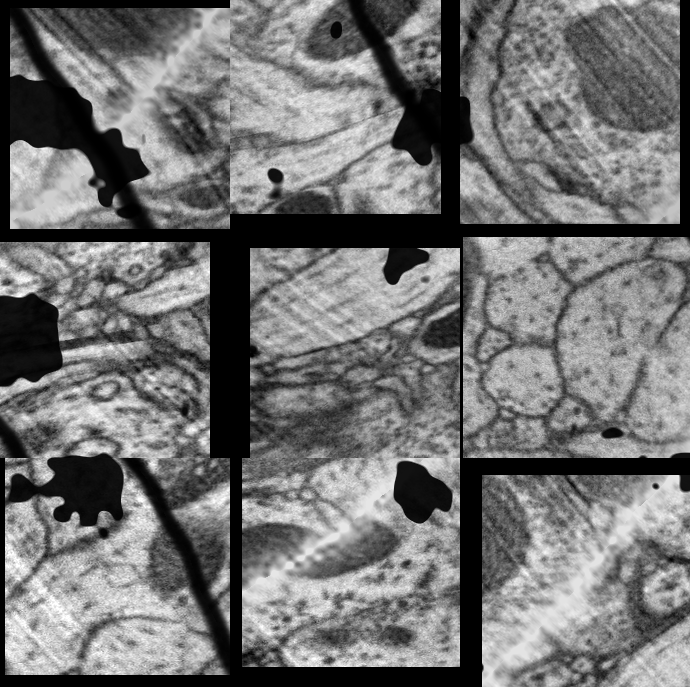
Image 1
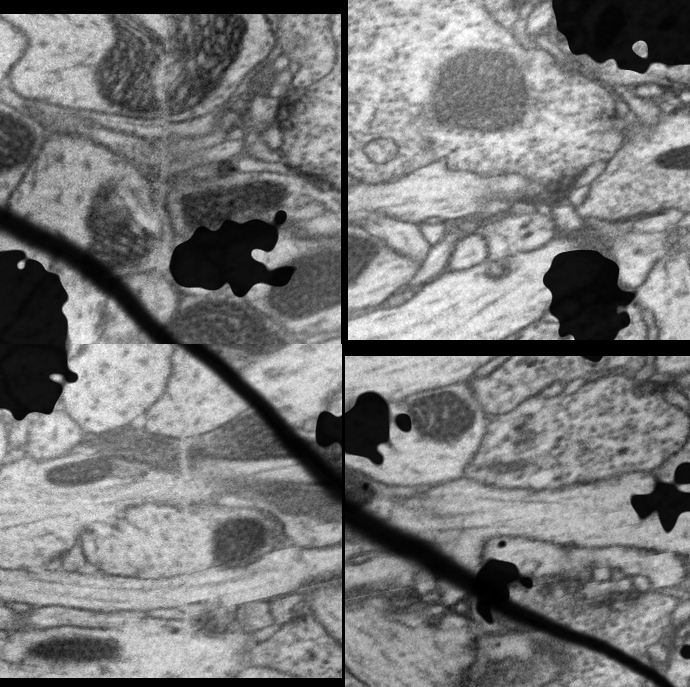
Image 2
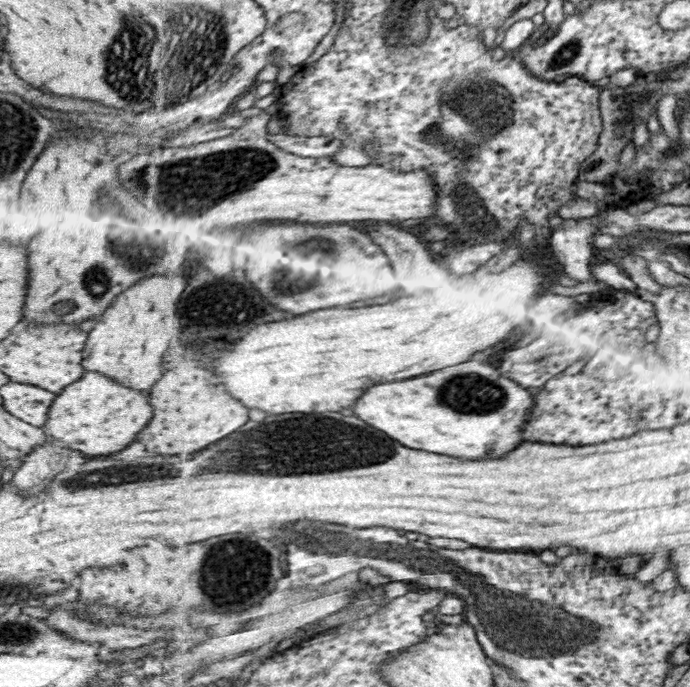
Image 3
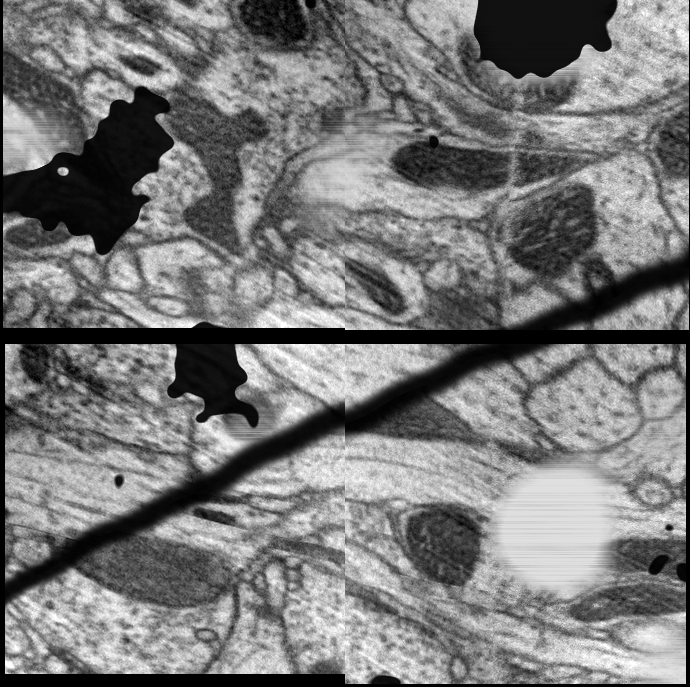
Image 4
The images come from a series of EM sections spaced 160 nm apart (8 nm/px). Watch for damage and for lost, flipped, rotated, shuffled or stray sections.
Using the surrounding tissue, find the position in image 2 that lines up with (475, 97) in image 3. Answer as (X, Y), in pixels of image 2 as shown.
(483, 103)

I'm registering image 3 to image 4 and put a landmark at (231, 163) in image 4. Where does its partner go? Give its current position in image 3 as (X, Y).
(454, 174)

